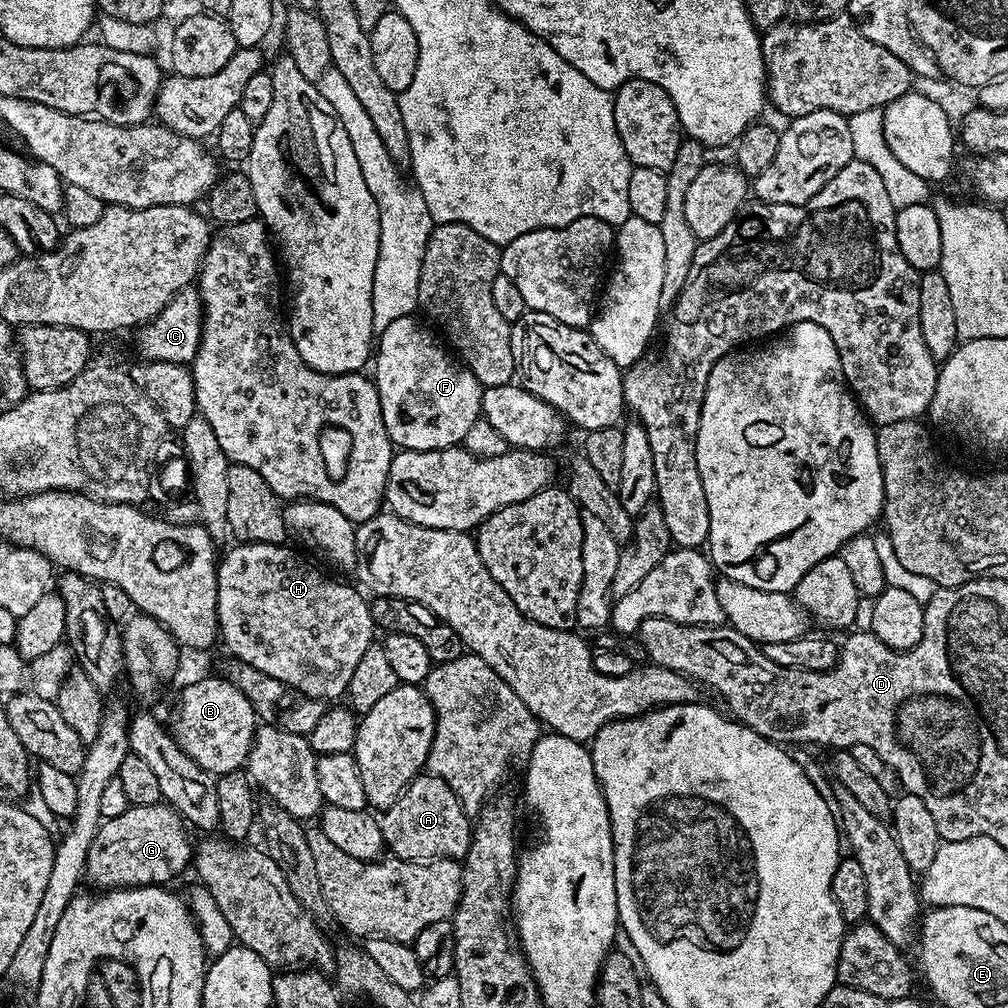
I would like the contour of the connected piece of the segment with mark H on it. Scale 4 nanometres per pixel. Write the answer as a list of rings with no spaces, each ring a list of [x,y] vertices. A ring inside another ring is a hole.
[[[284,544],[235,545],[228,553],[223,553],[216,569],[218,586],[218,606],[216,622],[218,636],[232,651],[235,659],[294,686],[302,694],[315,700],[336,702],[345,695],[350,686],[350,677],[358,667],[362,654],[374,642],[374,625],[369,601],[363,600],[354,589],[340,580],[331,580],[323,567],[315,568],[308,560],[303,560],[296,552],[291,552]]]

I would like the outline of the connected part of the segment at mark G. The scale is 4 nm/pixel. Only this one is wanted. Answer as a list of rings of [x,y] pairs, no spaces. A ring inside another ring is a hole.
[[[161,802],[150,806],[129,806],[126,814],[118,814],[118,818],[104,820],[94,834],[94,842],[90,842],[84,867],[87,883],[92,883],[96,887],[93,889],[96,890],[171,885],[171,880],[178,879],[187,868],[189,871],[194,860],[194,840],[188,837],[188,832],[190,833],[189,825],[169,804]]]

